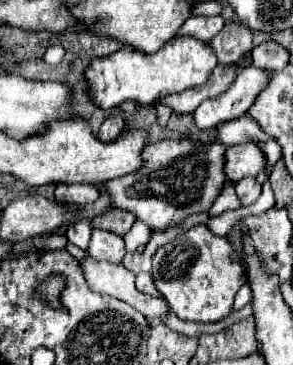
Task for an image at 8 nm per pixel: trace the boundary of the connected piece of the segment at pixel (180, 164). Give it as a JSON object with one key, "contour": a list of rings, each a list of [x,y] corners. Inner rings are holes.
{"contour":[[[188,138],[150,144],[142,150],[144,164],[140,170],[102,182],[100,188],[110,194],[112,206],[136,214],[136,218],[146,222],[152,230],[180,226],[190,214],[210,210],[218,190],[226,184],[226,176],[222,174],[224,152],[226,146],[214,142],[202,146],[202,142],[194,144]]]}

